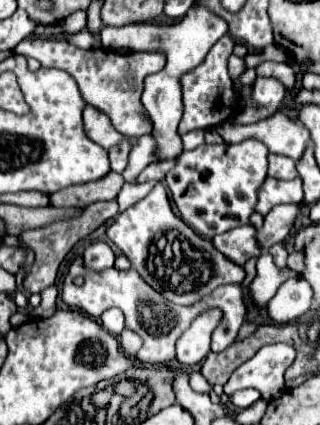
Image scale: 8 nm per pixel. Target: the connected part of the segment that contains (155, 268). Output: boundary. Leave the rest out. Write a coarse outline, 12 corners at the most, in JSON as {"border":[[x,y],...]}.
{"border":[[162,183],[106,235],[190,305],[244,269],[172,213]]}

